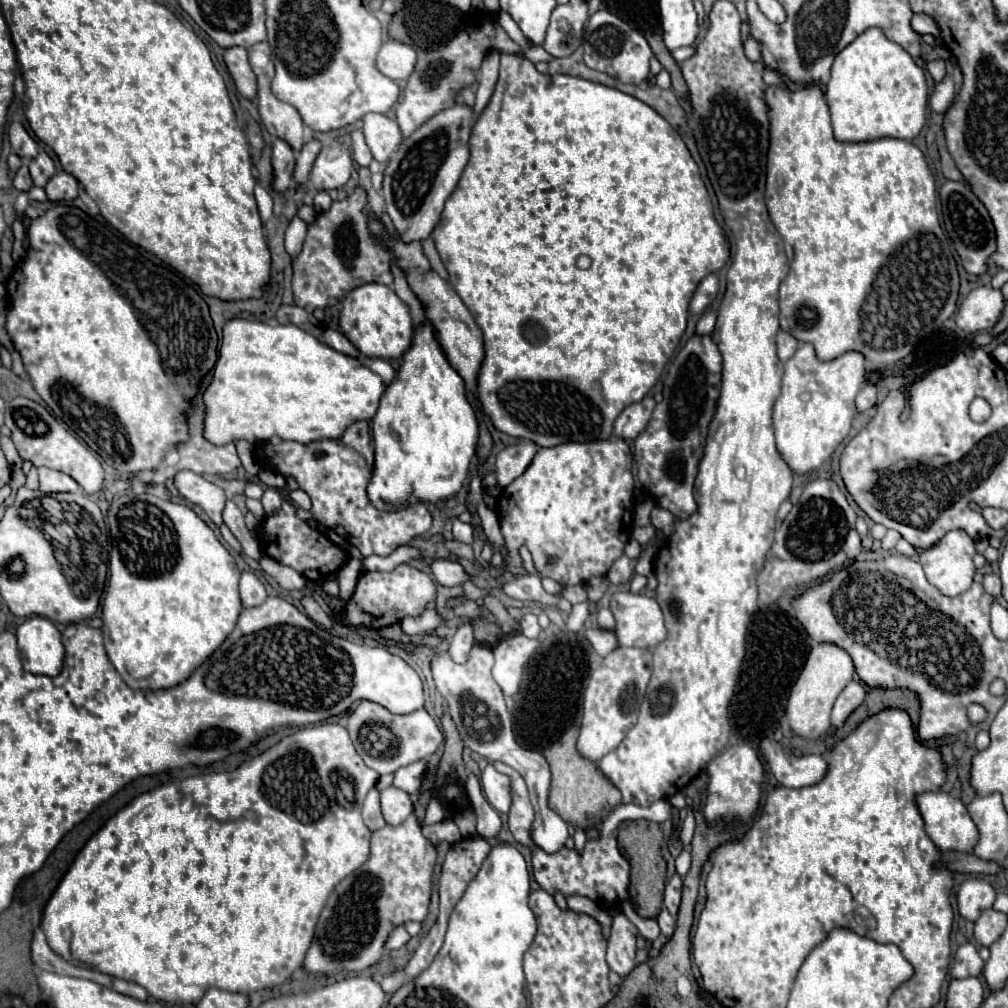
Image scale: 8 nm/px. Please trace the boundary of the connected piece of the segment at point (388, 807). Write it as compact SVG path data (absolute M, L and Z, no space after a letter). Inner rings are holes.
M394 786L380 792L380 806L382 806L382 816L390 826L402 824L412 812L412 802L408 794Z

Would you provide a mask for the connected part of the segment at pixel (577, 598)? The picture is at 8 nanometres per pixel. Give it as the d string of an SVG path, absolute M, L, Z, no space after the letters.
M576 584L576 586L564 586L562 596L564 596L570 604L584 602L584 600L586 600L586 588L584 588L582 584Z

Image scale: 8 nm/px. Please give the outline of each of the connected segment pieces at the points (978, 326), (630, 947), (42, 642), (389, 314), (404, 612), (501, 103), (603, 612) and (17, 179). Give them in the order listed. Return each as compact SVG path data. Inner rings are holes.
M992 286L974 288L962 302L956 324L964 332L984 332L990 330L1004 310L1004 296Z
M616 914L612 922L612 936L608 938L608 966L622 978L636 966L636 936L638 928L624 918L624 914Z
M32 616L18 626L16 638L26 672L44 676L56 676L60 672L64 646L60 640L60 632L52 620Z
M364 284L346 294L340 312L340 330L344 336L366 356L374 358L400 358L412 342L410 308L396 296L390 286Z
M400 564L392 572L364 572L346 604L342 622L346 626L368 626L380 630L400 622L400 618L418 616L424 611L424 604L435 600L436 583L432 576L408 564Z
M516 54L500 56L496 90L472 130L470 160L456 190L446 200L440 226L434 228L432 238L450 274L452 288L484 332L486 356L478 374L478 394L486 414L498 430L514 438L528 438L538 446L612 438L612 426L622 408L636 404L650 392L680 344L686 332L688 304L694 288L704 276L720 270L730 258L730 246L724 238L724 230L714 220L712 200L708 198L698 164L666 118L642 100L616 88L568 74L540 74L528 58Z
M610 608L598 610L598 626L606 628L606 630L614 630L614 614L610 612Z
M20 166L20 170L14 174L12 184L14 184L14 188L18 188L20 192L28 192L28 190L30 190L30 186L32 186L32 178L30 178L26 166Z

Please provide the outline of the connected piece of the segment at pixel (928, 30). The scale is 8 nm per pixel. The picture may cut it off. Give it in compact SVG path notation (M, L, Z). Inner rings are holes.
M914 14L912 18L912 28L918 32L918 34L934 34L938 38L938 46L942 46L942 40L940 40L940 30L936 26L936 22L926 16L926 14Z

